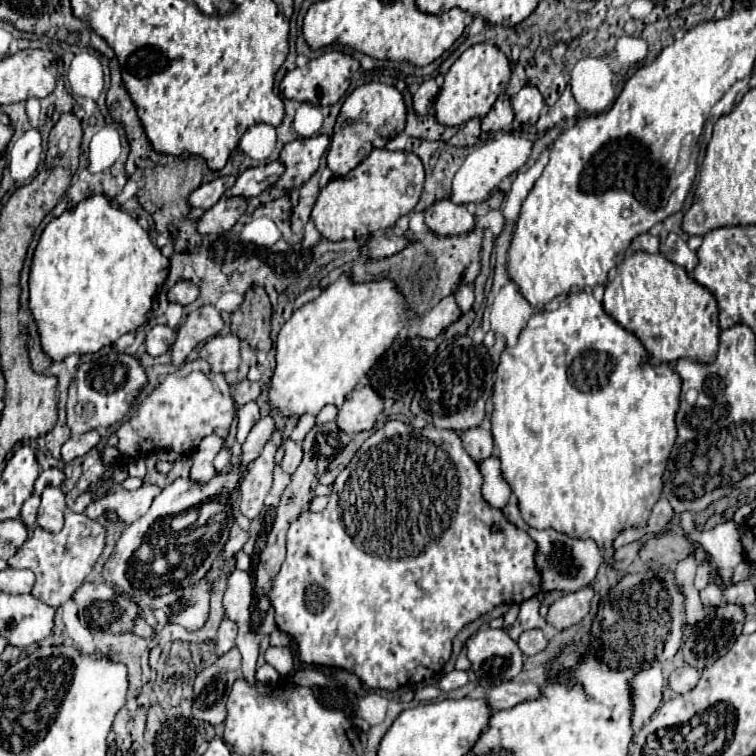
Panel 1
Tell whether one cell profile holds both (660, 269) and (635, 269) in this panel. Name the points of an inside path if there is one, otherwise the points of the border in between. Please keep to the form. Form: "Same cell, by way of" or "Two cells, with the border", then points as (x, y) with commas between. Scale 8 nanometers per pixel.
Same cell, by way of (647, 272)

